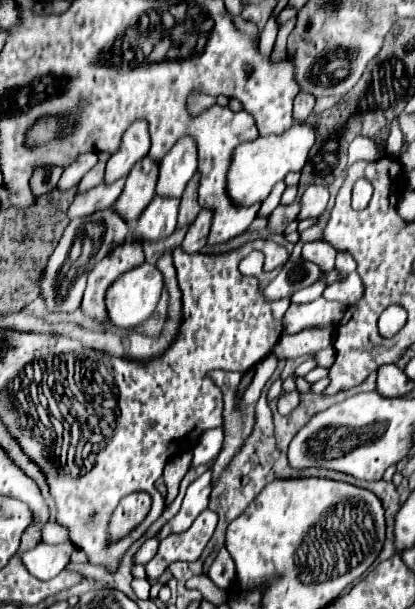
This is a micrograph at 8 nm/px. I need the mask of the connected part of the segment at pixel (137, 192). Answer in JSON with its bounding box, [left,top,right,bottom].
[112,156,158,222]

